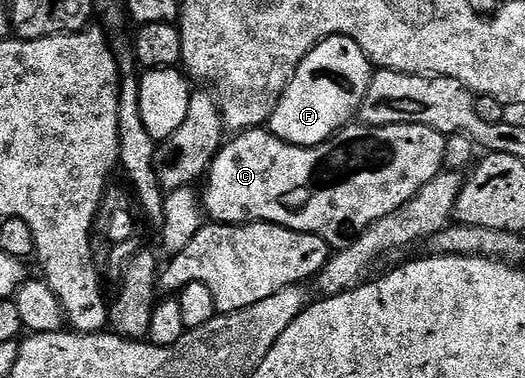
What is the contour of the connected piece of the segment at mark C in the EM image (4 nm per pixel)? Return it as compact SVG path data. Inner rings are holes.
M363 121L344 127L341 131L336 132L332 138L327 139L325 143L320 143L316 147L299 147L293 143L288 143L284 139L279 139L268 129L242 131L232 138L229 138L224 146L221 147L216 155L216 160L212 162L212 166L208 169L206 176L208 188L202 191L202 201L206 206L207 218L218 223L277 223L295 231L321 235L323 239L328 240L329 244L332 245L340 245L345 241L351 240L370 225L382 221L382 217L386 217L389 213L394 213L394 209L402 209L402 205L406 205L406 201L410 201L415 197L418 189L422 189L422 185L426 185L426 181L434 181L434 177L445 170L444 158L446 157L446 147L449 140L449 136L443 135L438 129L427 127L421 123L391 123L381 127L370 127Z

